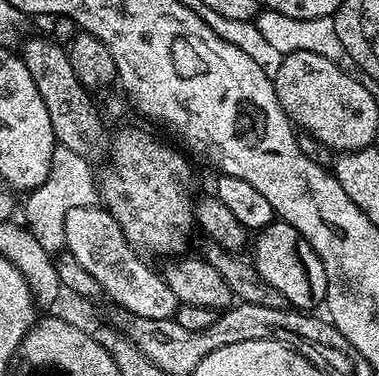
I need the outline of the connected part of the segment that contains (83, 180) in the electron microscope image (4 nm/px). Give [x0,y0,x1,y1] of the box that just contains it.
[22,146,99,253]

